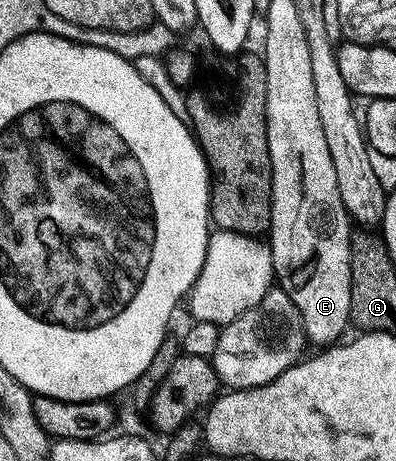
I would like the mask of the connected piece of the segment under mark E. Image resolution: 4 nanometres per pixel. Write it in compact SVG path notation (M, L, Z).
M313 64L266 66L266 90L267 133L270 161L273 162L273 214L269 247L276 281L297 306L308 343L314 347L328 348L336 345L343 338L341 336L345 330L351 326L353 221L341 199L337 170L334 169L321 114L318 113Z

